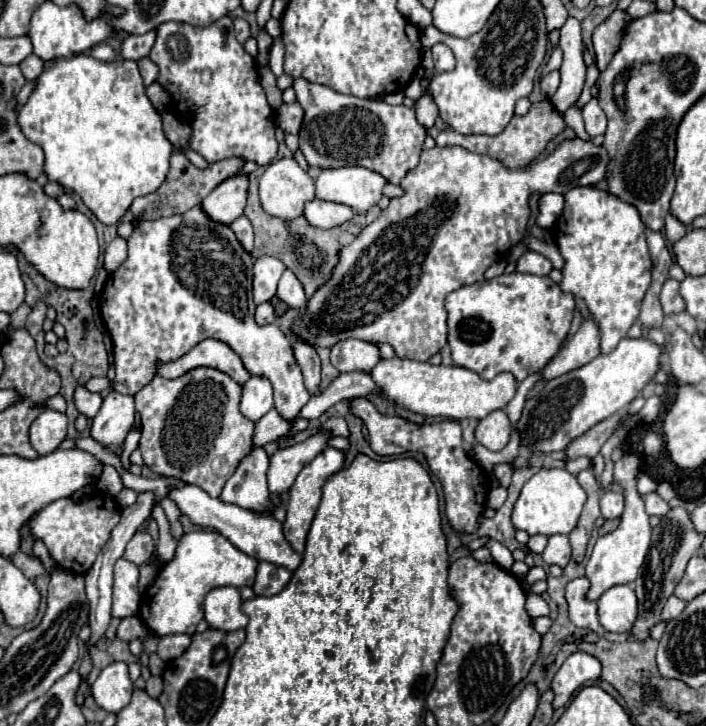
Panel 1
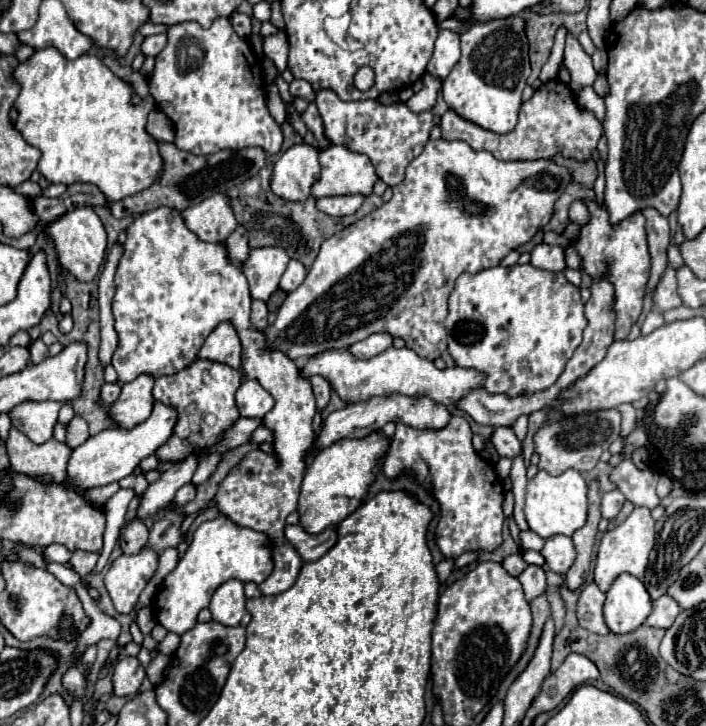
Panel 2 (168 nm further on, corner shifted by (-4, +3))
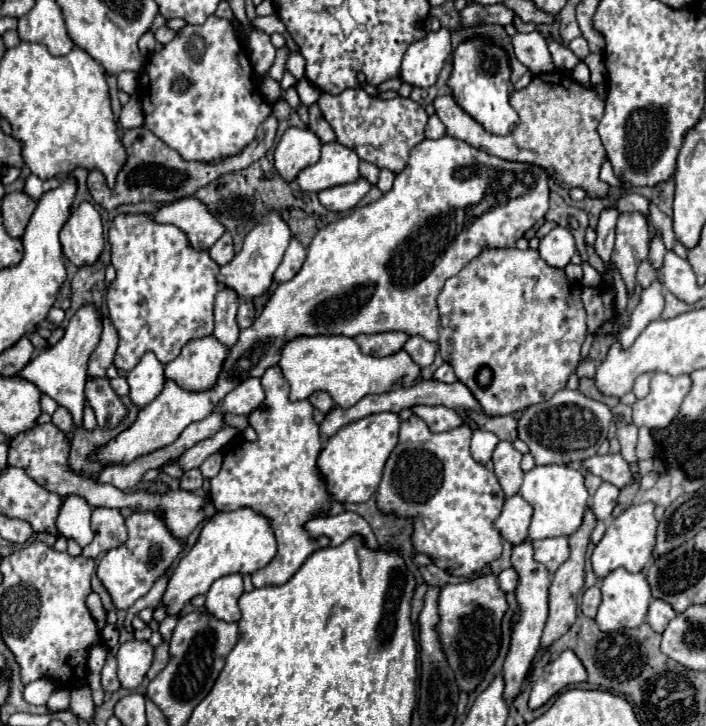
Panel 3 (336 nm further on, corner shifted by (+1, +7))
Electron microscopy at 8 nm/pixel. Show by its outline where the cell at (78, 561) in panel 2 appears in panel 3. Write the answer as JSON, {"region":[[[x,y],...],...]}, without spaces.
{"region":[[[96,507],[92,511],[92,531],[94,541],[82,549],[84,557],[98,557],[100,553],[118,547],[128,537],[124,527],[124,517],[118,509],[108,507]]]}

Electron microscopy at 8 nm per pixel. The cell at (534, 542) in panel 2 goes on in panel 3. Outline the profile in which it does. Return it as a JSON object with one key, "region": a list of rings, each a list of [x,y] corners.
{"region":[[[512,495],[506,499],[500,515],[494,521],[494,527],[506,541],[516,545],[528,537],[530,519],[532,507],[520,495]]]}

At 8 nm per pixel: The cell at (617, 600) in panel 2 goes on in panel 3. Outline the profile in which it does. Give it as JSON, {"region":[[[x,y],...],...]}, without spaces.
{"region":[[[618,567],[600,581],[600,591],[602,591],[602,605],[596,615],[596,623],[598,623],[600,631],[610,633],[610,631],[618,631],[618,629],[638,627],[644,623],[648,605],[652,601],[650,587],[648,587],[644,573],[630,573],[624,567]]]}

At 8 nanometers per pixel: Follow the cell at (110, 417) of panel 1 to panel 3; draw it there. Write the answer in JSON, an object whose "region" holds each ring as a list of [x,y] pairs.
{"region":[[[144,353],[140,363],[128,373],[128,385],[130,385],[130,399],[134,405],[144,407],[152,399],[160,395],[164,389],[166,377],[164,377],[164,365],[156,359],[154,353]]]}

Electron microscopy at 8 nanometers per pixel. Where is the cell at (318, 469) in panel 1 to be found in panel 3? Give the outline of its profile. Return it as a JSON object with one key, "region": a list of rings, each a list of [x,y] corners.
{"region":[[[396,413],[368,415],[368,419],[348,423],[348,427],[342,427],[336,435],[332,435],[332,439],[328,439],[318,457],[318,467],[328,483],[330,495],[336,501],[364,503],[376,493],[386,459],[398,443],[400,423],[402,419]]]}

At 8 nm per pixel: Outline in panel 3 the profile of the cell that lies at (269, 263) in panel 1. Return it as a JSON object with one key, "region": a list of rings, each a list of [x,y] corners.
{"region":[[[270,209],[260,219],[260,223],[246,235],[242,251],[230,263],[220,267],[220,273],[216,275],[216,281],[226,285],[226,287],[236,289],[238,295],[242,299],[246,299],[246,301],[262,295],[272,283],[272,275],[274,275],[276,267],[282,261],[282,255],[284,255],[284,251],[288,247],[288,239],[290,239],[290,229],[288,229],[286,221],[282,219],[278,209]]]}

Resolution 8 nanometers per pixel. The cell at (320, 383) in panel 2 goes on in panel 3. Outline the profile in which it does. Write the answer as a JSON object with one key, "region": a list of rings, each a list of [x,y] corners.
{"region":[[[316,393],[316,395],[312,395],[312,397],[310,397],[310,403],[312,403],[316,409],[320,409],[324,415],[334,407],[332,397],[330,397],[330,395],[324,395],[324,393]]]}

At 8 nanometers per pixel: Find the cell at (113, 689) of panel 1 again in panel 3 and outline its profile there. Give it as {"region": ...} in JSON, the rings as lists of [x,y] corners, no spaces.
{"region":[[[130,639],[120,645],[116,657],[118,657],[118,679],[124,689],[132,691],[144,681],[146,671],[152,665],[154,647],[148,641]]]}

